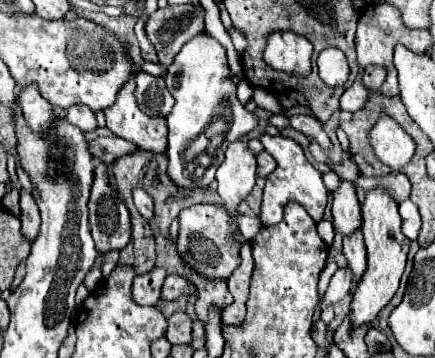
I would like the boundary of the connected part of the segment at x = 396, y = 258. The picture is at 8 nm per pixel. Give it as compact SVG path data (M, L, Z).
M383 185L365 193L365 201L361 205L363 211L363 237L367 247L367 271L353 293L351 303L351 321L353 325L369 323L377 317L377 313L391 301L399 287L399 279L405 269L405 259L409 251L407 237L401 231L401 217L397 211L397 201L385 191Z

